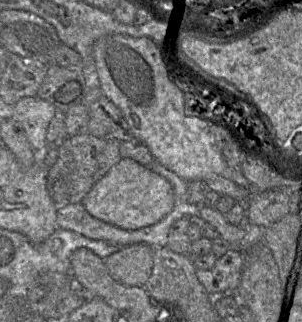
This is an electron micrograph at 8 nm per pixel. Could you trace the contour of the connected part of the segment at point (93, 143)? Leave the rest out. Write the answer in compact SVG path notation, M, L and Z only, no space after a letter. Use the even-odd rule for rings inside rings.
M91 134L67 137L59 147L56 163L47 169L47 190L57 206L81 203L93 185L121 159L119 141Z

